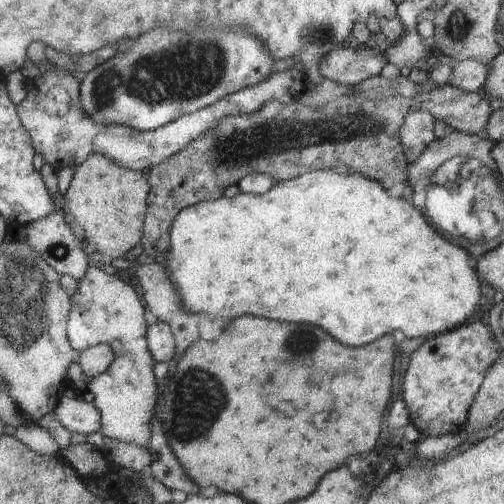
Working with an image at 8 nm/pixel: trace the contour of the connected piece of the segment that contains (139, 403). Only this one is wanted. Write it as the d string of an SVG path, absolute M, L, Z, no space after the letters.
M94 264L89 268L85 279L82 279L77 285L77 291L71 296L73 306L67 329L72 346L75 347L75 350L84 351L100 344L107 344L107 346L111 346L115 360L105 374L95 376L95 378L89 378L79 364L71 364L67 379L70 383L76 384L77 395L81 399L90 400L99 408L99 412L102 414L102 434L104 436L112 440L119 440L119 442L139 444L139 446L149 448L151 446L149 425L153 419L153 410L156 410L158 380L153 374L153 365L157 362L151 354L147 338L149 326L145 320L145 312L148 308L143 305L133 286L105 273Z

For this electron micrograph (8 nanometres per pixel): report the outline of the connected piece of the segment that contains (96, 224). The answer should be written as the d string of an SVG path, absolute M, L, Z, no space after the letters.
M93 153L80 167L75 168L74 176L64 195L64 200L71 216L84 230L85 237L95 246L100 258L111 260L113 258L123 258L129 250L133 250L135 246L142 244L151 189L149 176L145 176L141 171L123 167L101 153Z

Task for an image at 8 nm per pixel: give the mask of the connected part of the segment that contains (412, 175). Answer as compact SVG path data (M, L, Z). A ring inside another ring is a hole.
M447 130L446 135L441 139L433 139L433 142L417 156L417 160L413 160L411 164L406 164L406 184L411 188L412 194L410 203L419 210L424 212L425 208L425 192L430 184L429 178L433 176L433 172L443 164L445 160L453 158L453 156L460 156L461 158L473 157L481 162L483 168L488 172L497 172L495 170L495 162L489 154L489 150L495 146L496 142L483 138L478 138L476 135L468 135L461 131Z

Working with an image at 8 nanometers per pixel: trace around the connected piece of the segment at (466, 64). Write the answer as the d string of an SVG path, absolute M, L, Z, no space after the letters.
M462 60L452 66L447 84L461 92L482 91L487 65L474 60Z

